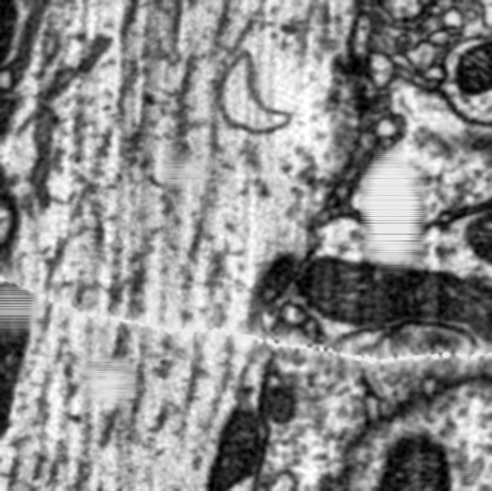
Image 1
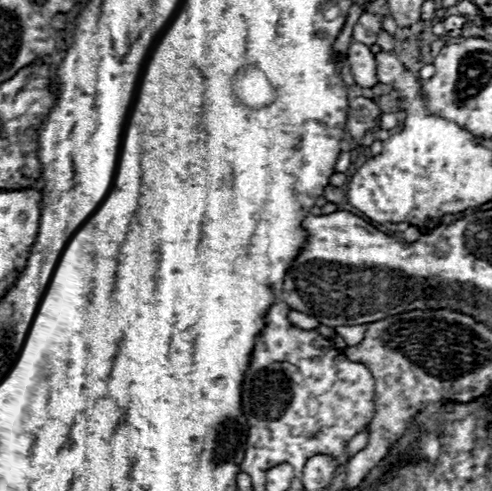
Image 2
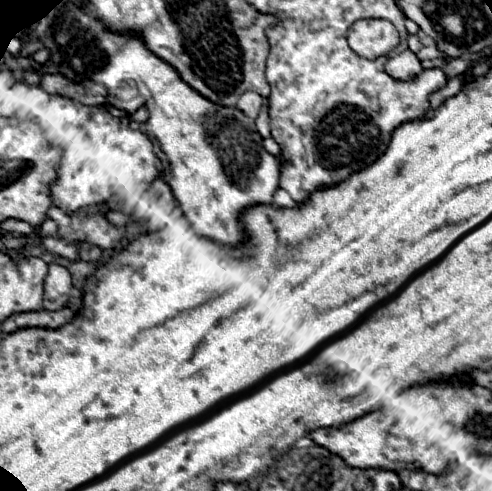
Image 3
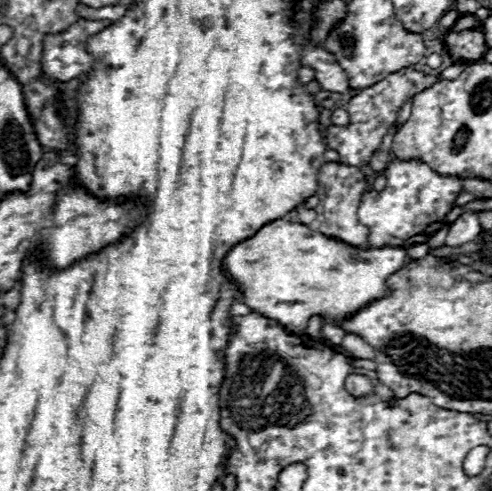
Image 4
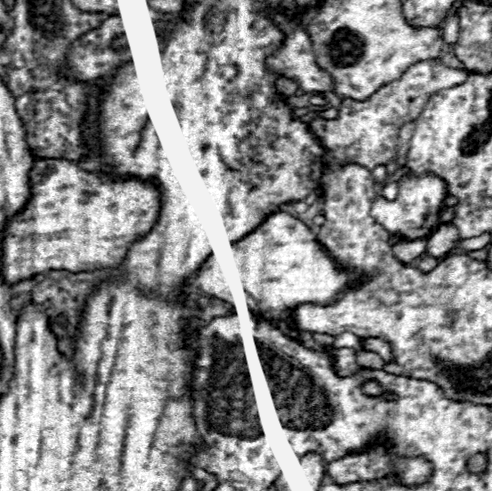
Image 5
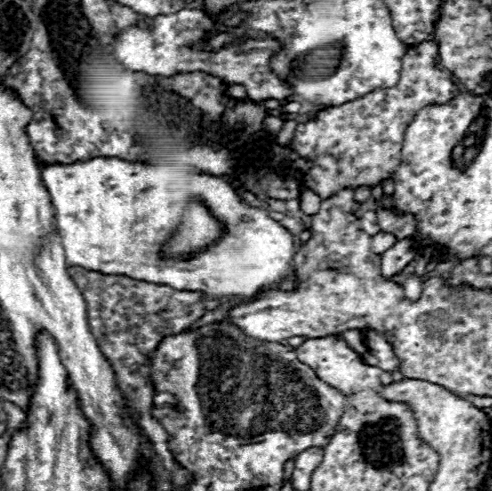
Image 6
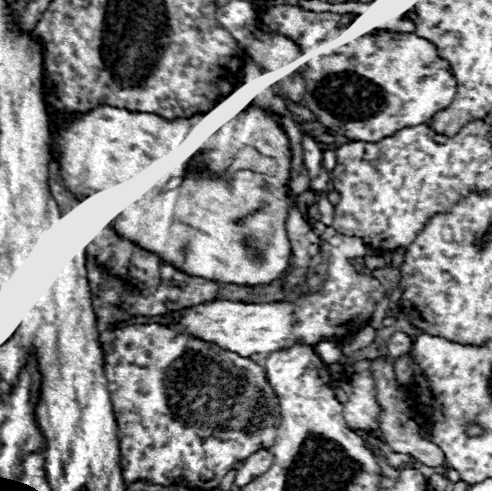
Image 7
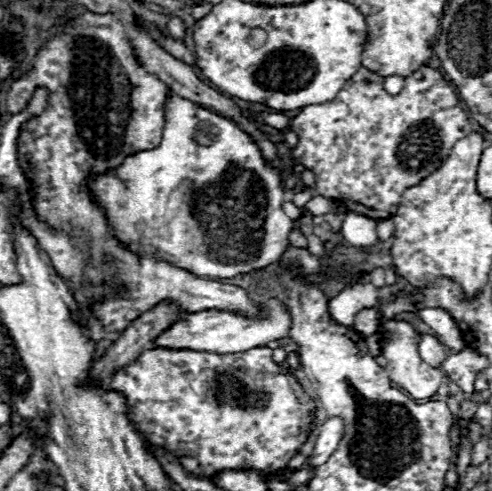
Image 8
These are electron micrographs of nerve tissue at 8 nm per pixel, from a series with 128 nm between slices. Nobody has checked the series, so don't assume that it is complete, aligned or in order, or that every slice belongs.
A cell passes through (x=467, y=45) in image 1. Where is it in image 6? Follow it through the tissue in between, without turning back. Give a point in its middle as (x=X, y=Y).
(x=451, y=175)

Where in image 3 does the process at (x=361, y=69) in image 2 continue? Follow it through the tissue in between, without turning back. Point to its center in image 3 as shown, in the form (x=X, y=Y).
(x=58, y=283)

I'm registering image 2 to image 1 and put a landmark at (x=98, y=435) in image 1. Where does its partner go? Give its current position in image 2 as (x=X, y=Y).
(x=85, y=426)

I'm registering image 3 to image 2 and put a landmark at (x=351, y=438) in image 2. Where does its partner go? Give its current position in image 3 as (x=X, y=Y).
(x=328, y=39)

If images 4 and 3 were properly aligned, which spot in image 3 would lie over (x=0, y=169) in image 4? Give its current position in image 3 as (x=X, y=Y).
(x=344, y=474)

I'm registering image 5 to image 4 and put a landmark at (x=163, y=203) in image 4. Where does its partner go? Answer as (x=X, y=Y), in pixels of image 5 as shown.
(x=155, y=206)

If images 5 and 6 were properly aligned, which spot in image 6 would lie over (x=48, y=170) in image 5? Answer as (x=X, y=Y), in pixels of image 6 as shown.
(x=56, y=167)

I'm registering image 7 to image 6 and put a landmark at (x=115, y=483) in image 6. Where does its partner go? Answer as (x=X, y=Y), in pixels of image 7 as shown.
(x=62, y=447)

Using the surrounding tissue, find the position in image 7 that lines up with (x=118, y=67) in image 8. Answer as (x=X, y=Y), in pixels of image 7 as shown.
(x=163, y=23)

